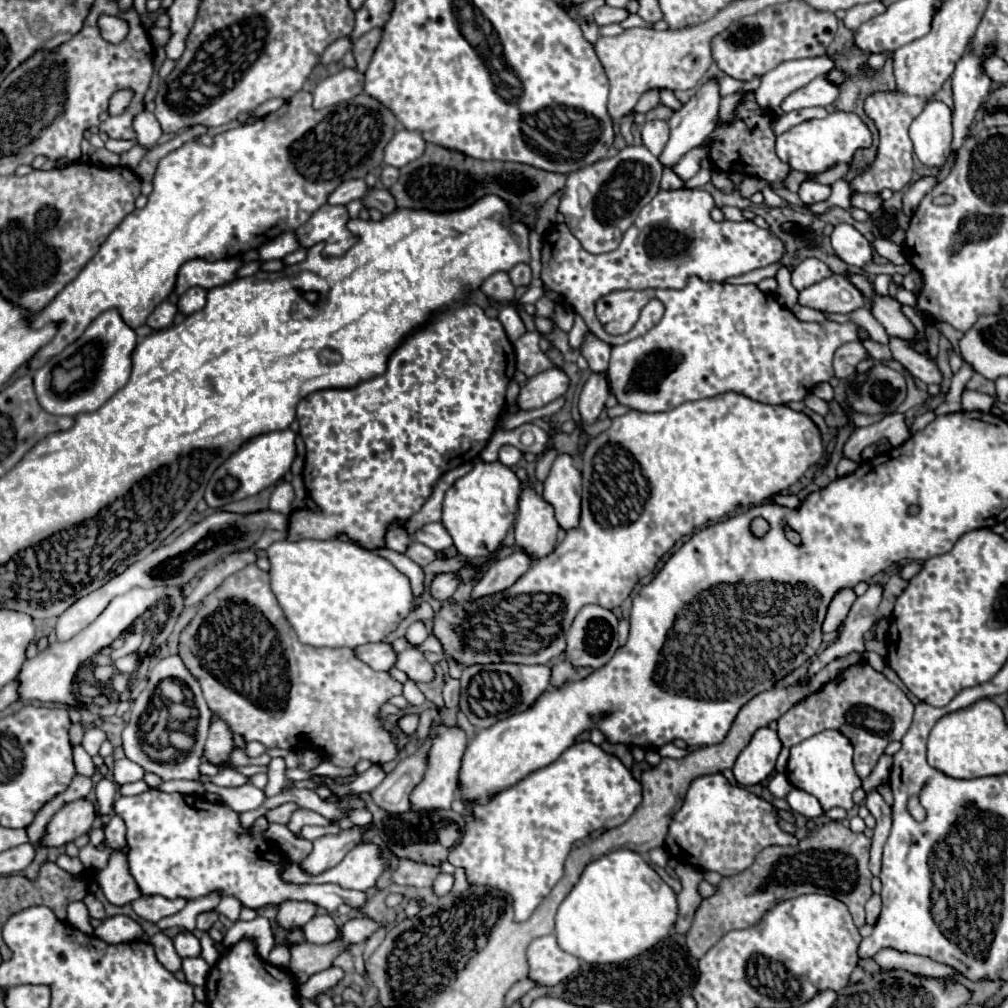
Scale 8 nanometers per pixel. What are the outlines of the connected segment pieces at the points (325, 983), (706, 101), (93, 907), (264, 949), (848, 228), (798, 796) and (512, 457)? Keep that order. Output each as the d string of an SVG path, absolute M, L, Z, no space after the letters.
M327 968L327 970L319 972L319 974L313 974L307 984L299 986L299 994L309 998L309 1000L315 1000L317 994L333 988L341 978L343 978L343 970L341 968Z
M711 80L679 112L675 112L673 118L669 120L671 138L669 138L667 146L663 148L663 152L659 154L659 162L663 166L663 178L661 178L661 188L663 190L679 190L679 188L685 186L685 182L673 172L673 166L683 158L683 154L687 154L691 148L699 146L715 130L719 100L721 100L721 96L719 96L719 88L717 88L717 80Z
M87 894L87 896L83 898L83 902L87 904L91 918L95 918L95 920L105 920L105 910L103 910L103 904L101 904L101 902L99 902L93 894Z
M257 916L251 922L237 920L227 930L227 936L223 938L223 944L225 946L235 946L235 942L241 942L243 938L251 938L251 942L255 942L255 954L259 954L259 958L267 960L269 952L273 950L273 928L271 928L267 918Z
M837 224L831 234L831 246L835 254L847 262L849 266L863 268L873 262L873 246L871 242L851 224Z
M793 788L789 794L787 794L787 802L791 806L791 810L807 816L807 818L817 818L823 814L823 808L819 804L819 800L811 794L807 794L805 790L799 790L799 788Z
M503 446L503 448L499 450L499 462L501 462L503 466L507 466L507 468L517 466L517 464L521 462L521 458L523 458L523 452L517 450L515 446Z

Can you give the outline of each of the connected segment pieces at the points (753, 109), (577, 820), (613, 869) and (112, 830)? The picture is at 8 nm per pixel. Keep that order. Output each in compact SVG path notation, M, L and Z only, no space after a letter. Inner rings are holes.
M745 94L735 110L735 120L725 126L719 126L709 136L709 140L713 142L713 150L709 158L713 160L715 168L725 170L725 172L741 172L747 176L757 176L757 178L767 180L773 188L781 188L789 172L789 166L783 164L775 154L773 126L775 126L775 116L771 116L769 110L759 108L753 102L751 94Z
M577 742L567 748L555 762L531 772L515 786L501 790L487 804L465 802L469 814L465 814L465 828L461 840L449 850L447 862L465 868L467 882L471 886L489 886L507 892L513 900L515 922L525 922L539 902L551 892L551 888L563 876L563 864L575 840L585 838L599 828L621 826L641 804L641 784L631 772L611 754L603 752L591 742Z
M615 850L591 862L561 902L555 936L561 950L591 964L631 960L669 936L678 904L671 886L633 850Z
M111 818L111 822L105 826L105 842L99 848L111 846L115 850L121 850L127 854L127 838L125 838L125 828L121 818Z

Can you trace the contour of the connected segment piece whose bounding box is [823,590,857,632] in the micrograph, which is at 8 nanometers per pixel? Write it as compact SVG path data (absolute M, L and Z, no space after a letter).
M839 590L839 594L835 594L835 598L831 600L831 606L827 608L827 616L823 620L823 632L833 632L843 624L855 598L857 596L853 590Z

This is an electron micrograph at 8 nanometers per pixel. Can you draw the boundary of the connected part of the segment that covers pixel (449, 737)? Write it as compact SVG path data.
M441 724L437 728L433 728L431 734L433 734L433 746L431 746L431 752L429 752L429 766L427 766L423 782L411 794L411 802L413 802L415 810L451 808L451 802L457 796L459 768L461 768L461 758L463 758L465 746L467 746L465 732L461 728L449 728L449 726Z

